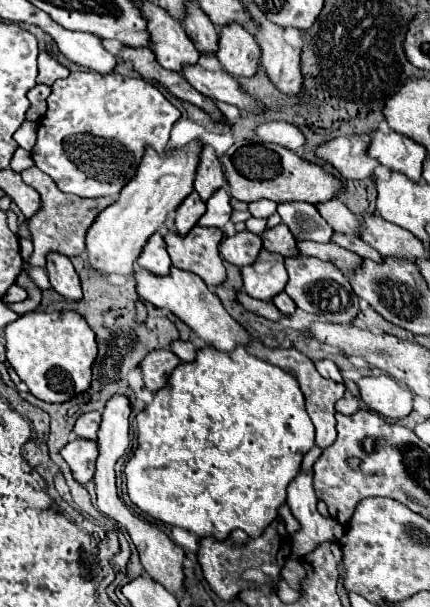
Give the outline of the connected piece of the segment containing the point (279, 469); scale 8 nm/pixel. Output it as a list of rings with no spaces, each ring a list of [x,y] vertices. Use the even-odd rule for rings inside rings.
[[[238,344],[232,352],[220,352],[212,346],[204,346],[196,352],[194,362],[180,362],[174,372],[168,378],[168,384],[154,394],[154,400],[136,414],[136,428],[138,428],[138,448],[134,456],[126,464],[126,480],[128,480],[128,494],[130,500],[146,514],[150,514],[156,520],[162,520],[172,526],[186,528],[194,532],[198,538],[214,536],[218,540],[224,540],[232,530],[240,528],[248,536],[258,538],[262,530],[278,516],[278,508],[286,502],[286,486],[290,480],[300,472],[302,454],[306,454],[314,446],[314,424],[310,422],[306,410],[304,410],[304,394],[300,390],[298,380],[284,372],[280,366],[270,364],[266,360],[260,360],[254,354],[248,354],[246,346]]]

